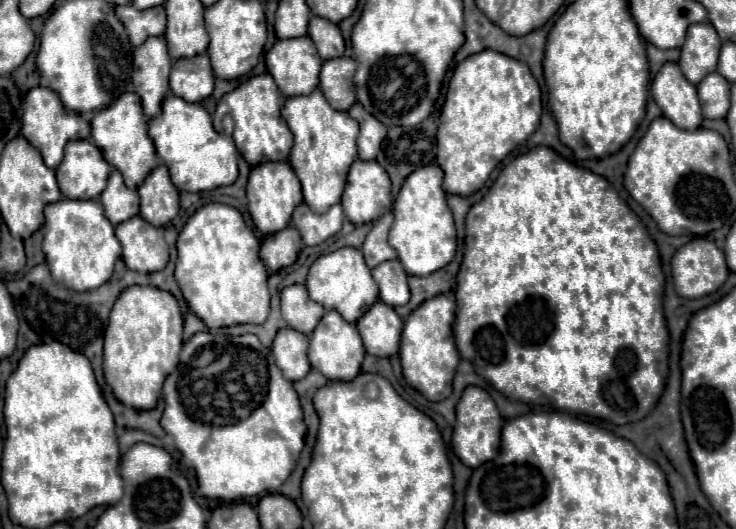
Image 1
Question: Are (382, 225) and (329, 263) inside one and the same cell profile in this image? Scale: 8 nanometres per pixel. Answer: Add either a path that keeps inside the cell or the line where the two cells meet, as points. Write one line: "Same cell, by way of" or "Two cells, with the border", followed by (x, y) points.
Two cells, with the border (361, 249), (365, 263), (368, 265), (368, 268), (371, 269)

